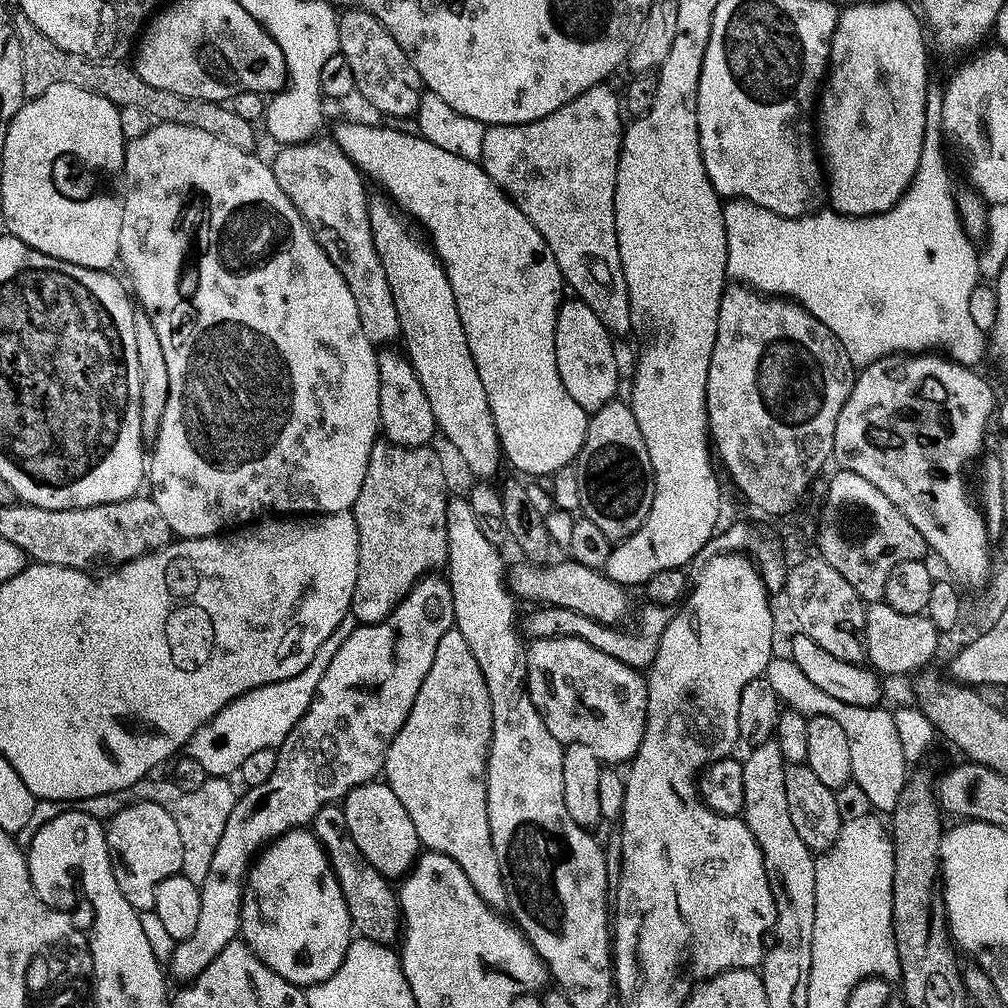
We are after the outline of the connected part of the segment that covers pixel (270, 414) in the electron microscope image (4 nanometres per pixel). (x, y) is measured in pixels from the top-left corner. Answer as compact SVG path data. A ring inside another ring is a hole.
M156 122L153 123L150 130L146 130L146 134L142 134L142 138L127 141L124 149L123 176L124 200L122 199L120 204L120 254L118 260L121 265L124 263L124 268L128 271L129 278L132 279L131 291L134 293L138 304L138 299L140 299L139 307L152 321L154 330L158 334L158 342L162 342L162 354L166 354L166 374L170 374L170 390L168 391L166 410L162 410L160 429L151 445L150 459L146 464L146 480L149 485L152 483L150 498L156 503L158 510L162 510L162 518L166 518L169 533L180 538L193 540L203 536L215 536L225 530L247 525L265 514L331 514L349 511L362 490L362 482L368 469L368 459L372 456L372 450L377 443L378 433L380 432L380 362L378 352L370 338L366 338L366 334L363 333L357 303L354 302L354 297L350 294L346 278L339 273L339 270L332 264L330 257L316 241L304 217L295 208L294 202L284 193L282 186L278 186L278 178L274 178L271 163L267 159L259 160L256 154L252 152L238 150L238 146L230 146L230 142L222 142L222 138L214 138L214 134L206 134L206 130L198 130L194 126L178 126L177 124Z

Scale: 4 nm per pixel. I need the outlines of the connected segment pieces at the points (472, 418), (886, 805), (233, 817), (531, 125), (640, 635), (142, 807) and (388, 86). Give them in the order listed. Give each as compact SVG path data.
M373 203L370 208L372 221L373 244L381 258L382 268L393 294L394 306L400 319L400 336L408 347L407 359L410 361L416 376L426 390L426 398L430 398L430 410L436 419L437 429L456 447L458 455L464 459L464 464L476 476L484 478L495 477L492 468L498 473L502 468L502 456L496 452L475 452L467 448L468 440L498 441L499 434L492 417L492 408L488 404L486 390L483 389L468 339L464 333L462 318L456 305L456 295L452 289L452 281L444 273L444 265L440 263L435 251L427 243L424 244L399 220L397 209L391 203Z
M774 656L767 664L764 678L773 687L777 697L789 707L805 716L832 718L842 727L850 742L850 766L853 785L857 785L865 798L875 807L875 811L890 814L897 805L898 797L908 780L907 760L902 752L902 742L898 736L895 722L882 706L875 708L854 707L833 698L824 690L818 689L814 682L802 673L791 657Z
M429 574L420 578L381 624L359 625L350 638L338 646L338 654L334 654L330 666L326 666L326 674L322 674L322 682L318 682L318 690L306 714L298 718L294 730L286 734L276 749L274 774L270 774L262 786L248 788L245 796L233 803L230 818L226 818L226 830L222 830L222 838L218 838L218 847L214 849L210 870L198 886L198 926L190 938L179 941L173 947L172 956L166 962L171 979L173 976L179 982L190 982L198 978L198 974L214 962L222 950L226 950L228 943L240 936L240 903L244 901L244 886L249 867L261 849L283 832L311 825L313 817L324 804L343 801L351 788L375 781L381 775L390 742L410 714L410 706L414 706L422 678L426 678L430 662L434 662L438 641L446 630L453 628L455 622L452 585L443 575Z
M607 83L596 84L590 90L586 90L582 94L578 94L578 98L574 98L570 102L566 102L566 106L562 106L558 110L554 110L550 114L546 114L542 118L538 118L534 122L526 122L525 124L494 124L484 129L484 137L482 138L482 154L479 163L484 169L484 173L491 180L504 189L504 195L509 200L513 200L522 210L522 214L532 225L540 231L544 241L550 246L550 250L556 255L556 261L560 267L560 275L573 288L575 295L579 299L586 302L586 306L590 306L590 310L594 310L594 314L598 314L600 321L607 326L609 333L628 332L634 328L633 310L628 301L628 291L626 290L626 278L622 274L622 266L620 265L620 251L616 245L616 223L614 222L614 186L616 185L616 175L618 174L618 162L620 161L620 143L624 141L625 121L620 121L622 117L622 100L612 88L608 88Z
M643 603L638 614L637 630L624 630L622 626L615 626L601 623L586 615L578 614L574 610L566 610L565 607L554 607L543 605L537 607L524 622L522 626L531 633L535 639L544 639L550 636L579 636L583 641L588 642L595 649L626 662L637 670L645 669L651 665L657 654L657 646L660 644L661 634L664 632L670 619L670 610L667 605Z
M137 800L125 804L122 810L118 810L107 821L106 831L104 833L108 843L108 853L112 863L112 873L114 882L118 882L118 890L130 902L130 906L137 912L151 912L156 906L156 887L166 878L177 875L182 866L182 834L178 834L178 822L172 817L169 809L158 806L149 800Z
M361 8L343 9L338 16L338 42L339 55L350 62L358 96L384 116L415 117L418 102L426 91L424 83L418 70L414 70L408 52L394 42L394 34L390 34L374 14Z

